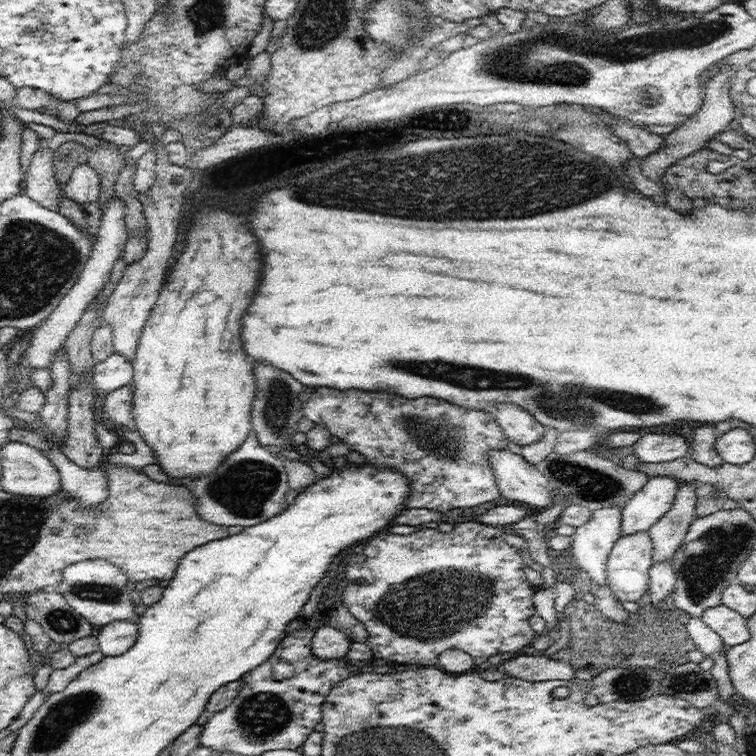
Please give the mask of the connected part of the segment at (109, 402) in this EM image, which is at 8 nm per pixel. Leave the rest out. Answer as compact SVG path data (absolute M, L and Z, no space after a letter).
M124 386L108 393L104 401L103 416L106 430L113 430L127 426L134 429L134 419L132 416L133 389L130 386Z

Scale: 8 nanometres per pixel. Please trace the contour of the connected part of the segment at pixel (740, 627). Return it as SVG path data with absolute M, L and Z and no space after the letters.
M722 604L704 610L701 619L716 634L721 636L725 645L739 645L745 643L751 637L747 619L738 611Z

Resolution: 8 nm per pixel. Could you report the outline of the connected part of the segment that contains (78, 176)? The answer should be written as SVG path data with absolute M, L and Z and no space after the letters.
M81 162L72 173L71 179L61 185L64 196L84 206L85 202L99 200L100 177L88 162Z

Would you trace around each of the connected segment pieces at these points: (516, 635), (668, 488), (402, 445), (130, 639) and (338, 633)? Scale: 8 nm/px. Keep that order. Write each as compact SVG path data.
M456 522L453 524L454 529L449 533L442 533L436 525L427 525L420 530L409 534L408 536L395 535L392 533L381 533L376 537L371 537L364 543L362 552L356 554L344 570L348 584L344 588L341 596L343 605L366 627L367 643L373 652L373 659L384 658L388 663L404 666L406 664L416 666L438 666L440 652L448 648L460 648L468 652L473 658L476 667L487 665L487 660L494 654L500 652L517 652L526 644L531 644L533 638L537 635L530 626L529 618L537 614L533 598L537 593L536 588L524 573L524 564L516 548L502 539L502 533L508 529L501 526L492 526L480 522Z
M660 475L649 477L646 484L635 492L622 508L621 534L629 535L637 532L647 531L653 524L665 516L672 509L678 492L679 480L671 476Z
M316 387L311 390L312 394L308 401L302 403L302 414L306 418L315 422L315 424L325 424L332 436L337 436L342 442L346 442L350 446L351 450L356 450L360 454L365 456L365 460L368 463L375 464L377 467L392 467L405 474L411 484L411 493L404 502L405 509L412 508L428 508L428 510L436 510L442 514L453 509L472 508L485 502L492 502L496 498L500 498L500 491L496 484L496 479L488 460L488 455L491 450L506 449L508 444L507 436L504 434L503 428L498 424L496 420L496 411L491 410L478 410L471 408L464 408L462 405L448 402L439 398L431 396L422 396L422 398L409 399L405 396L393 392L366 392L365 390L334 390L334 388Z
M113 620L96 631L100 651L105 656L123 655L136 642L139 623L136 621Z
M331 626L318 628L311 640L311 651L314 656L324 660L345 658L352 642L344 632Z

